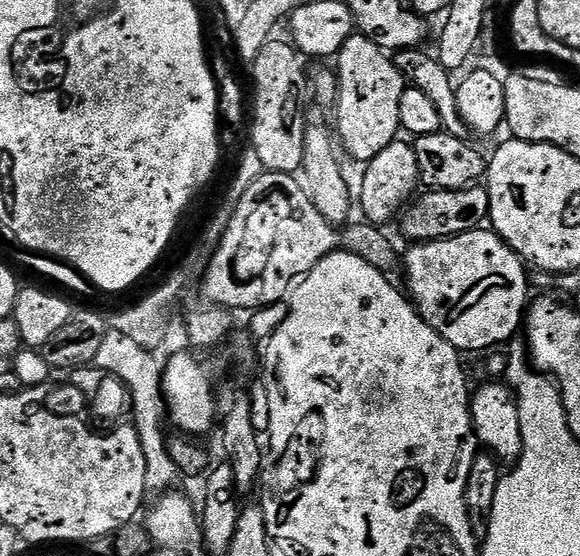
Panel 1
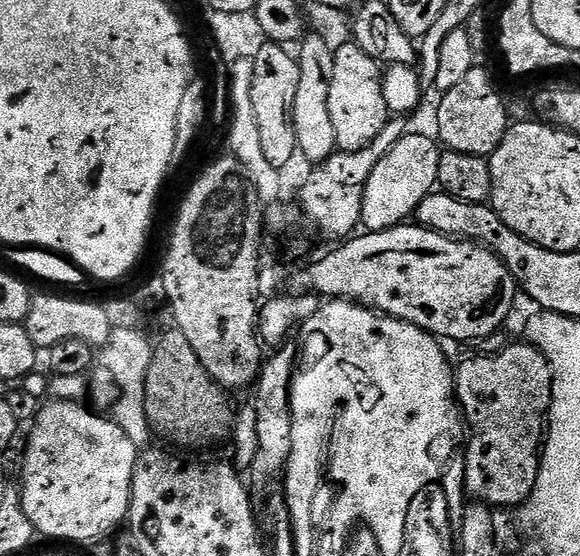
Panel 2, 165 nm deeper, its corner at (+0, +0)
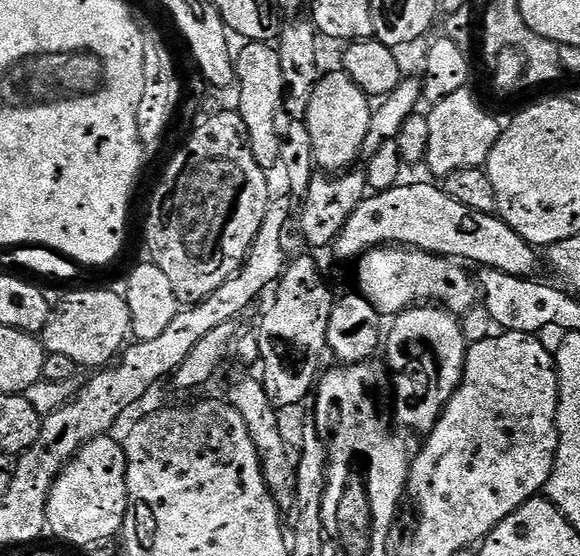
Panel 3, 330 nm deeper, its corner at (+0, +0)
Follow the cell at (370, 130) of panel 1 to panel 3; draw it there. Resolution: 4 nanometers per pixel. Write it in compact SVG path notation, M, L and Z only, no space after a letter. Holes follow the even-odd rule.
M337 70L321 75L320 81L312 90L306 105L306 123L310 142L312 143L312 159L320 164L325 173L340 174L351 169L352 164L364 152L364 143L370 130L373 105L370 103L368 93L361 90L356 83L348 77L348 73Z

